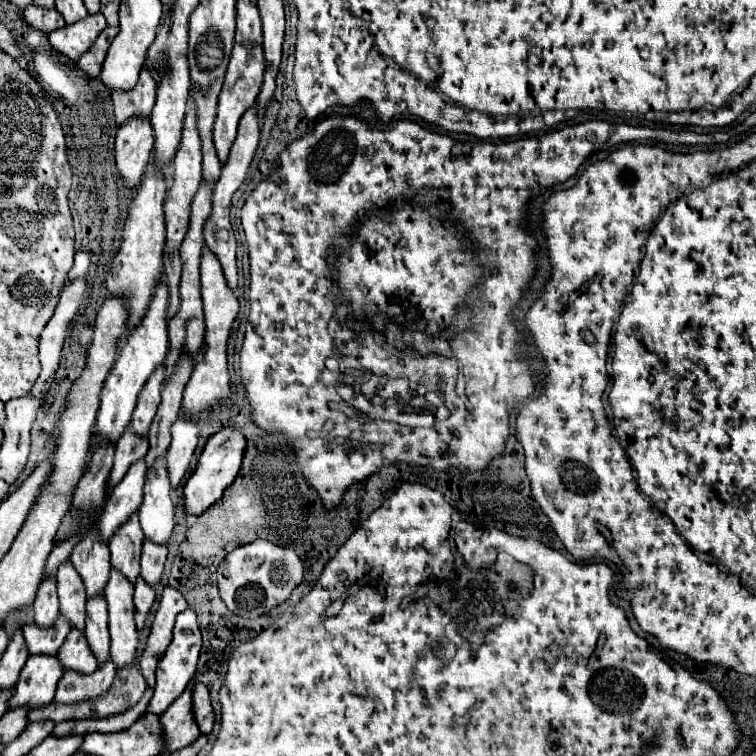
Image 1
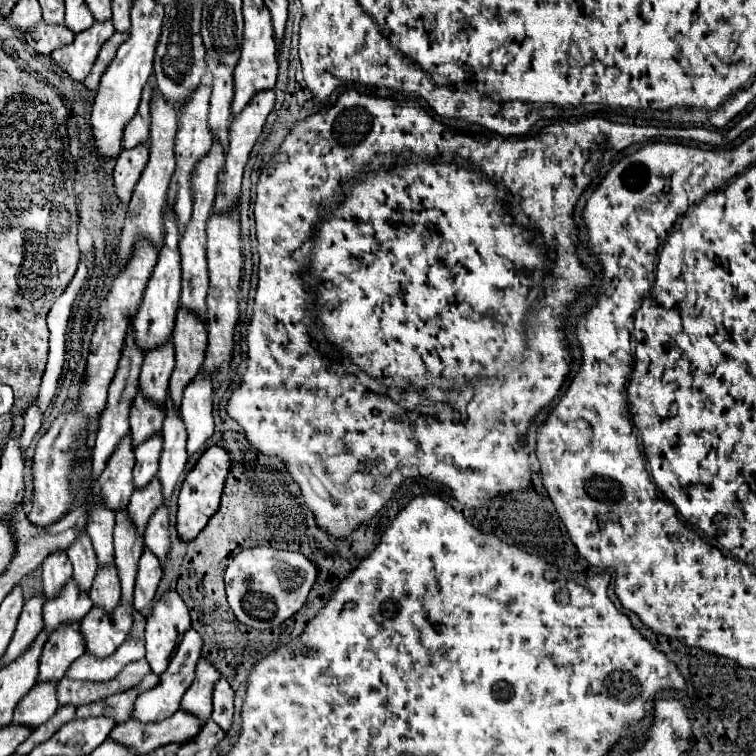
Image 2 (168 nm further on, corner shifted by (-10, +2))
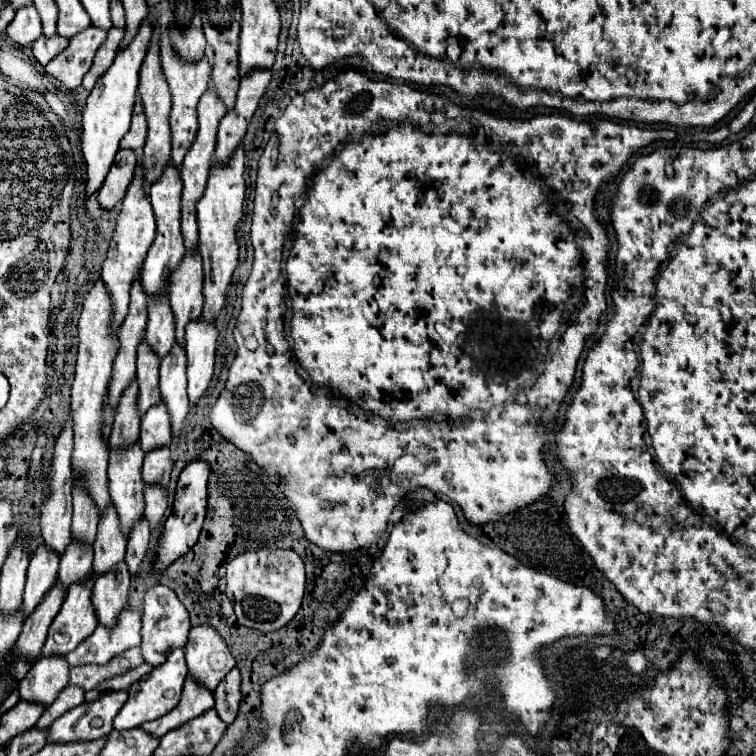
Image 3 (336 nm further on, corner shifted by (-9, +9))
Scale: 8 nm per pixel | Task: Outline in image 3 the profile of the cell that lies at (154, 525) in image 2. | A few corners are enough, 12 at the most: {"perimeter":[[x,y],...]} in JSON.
{"perimeter":[[145,487],[143,519],[155,529],[167,509],[167,489]]}

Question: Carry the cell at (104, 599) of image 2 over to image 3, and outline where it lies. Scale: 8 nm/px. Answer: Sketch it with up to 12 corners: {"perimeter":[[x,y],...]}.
{"perimeter":[[109,507],[99,523],[93,573],[103,575],[125,559],[127,539]]}

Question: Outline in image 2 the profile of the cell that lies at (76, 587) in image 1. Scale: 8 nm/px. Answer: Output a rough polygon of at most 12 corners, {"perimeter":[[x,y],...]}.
{"perimeter":[[86,530],[78,532],[66,552],[74,580],[88,592],[98,560]]}

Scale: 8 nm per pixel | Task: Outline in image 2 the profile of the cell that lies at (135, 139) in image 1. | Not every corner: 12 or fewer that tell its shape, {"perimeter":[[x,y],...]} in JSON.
{"perimeter":[[148,142],[122,150],[114,190],[128,202],[148,160]]}

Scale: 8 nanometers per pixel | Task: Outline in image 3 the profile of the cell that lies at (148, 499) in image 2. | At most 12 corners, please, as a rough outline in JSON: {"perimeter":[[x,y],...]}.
{"perimeter":[[169,447],[143,461],[143,485],[169,485]]}

